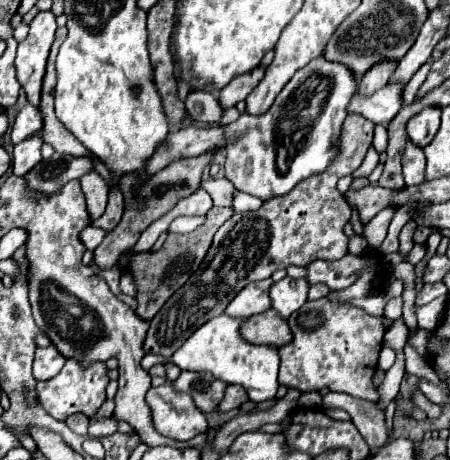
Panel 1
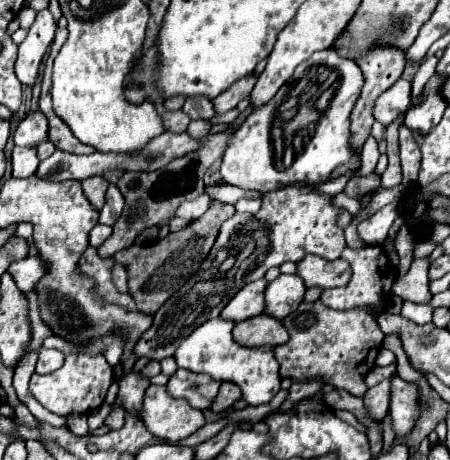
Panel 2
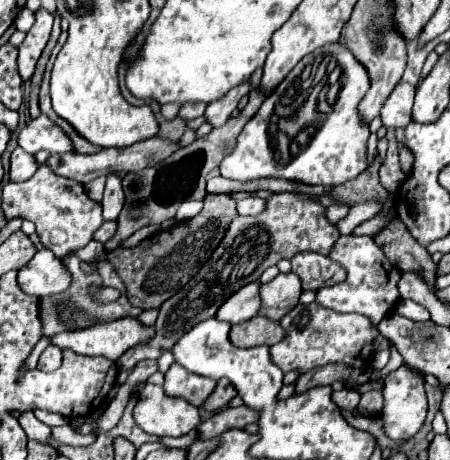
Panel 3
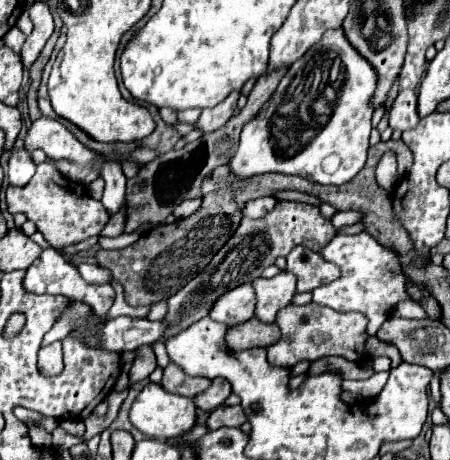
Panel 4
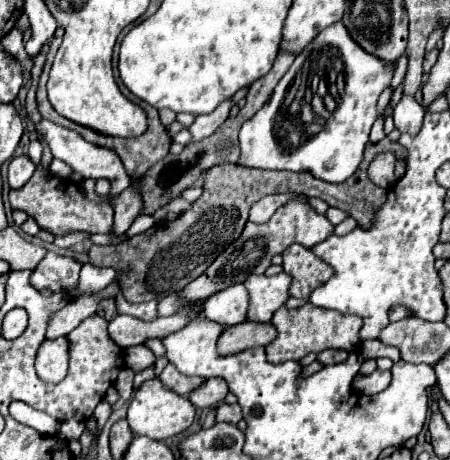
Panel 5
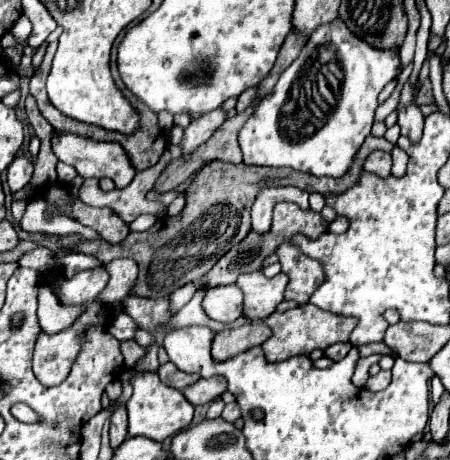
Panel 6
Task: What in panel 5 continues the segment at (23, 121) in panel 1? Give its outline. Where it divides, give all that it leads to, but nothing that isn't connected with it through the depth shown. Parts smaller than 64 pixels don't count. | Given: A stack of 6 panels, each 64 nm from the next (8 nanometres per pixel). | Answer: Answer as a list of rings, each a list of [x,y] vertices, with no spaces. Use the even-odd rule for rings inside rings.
[[[42,120],[36,130],[44,136],[44,140],[48,142],[50,150],[52,150],[52,156],[66,162],[74,172],[82,174],[84,178],[108,178],[112,182],[112,190],[110,194],[120,194],[122,190],[126,190],[132,182],[132,178],[128,176],[128,172],[124,170],[124,164],[120,160],[120,156],[116,156],[110,148],[102,148],[102,146],[96,146],[96,144],[90,144],[86,142],[80,134],[68,130],[68,128],[62,128],[58,124],[52,124],[48,120]]]

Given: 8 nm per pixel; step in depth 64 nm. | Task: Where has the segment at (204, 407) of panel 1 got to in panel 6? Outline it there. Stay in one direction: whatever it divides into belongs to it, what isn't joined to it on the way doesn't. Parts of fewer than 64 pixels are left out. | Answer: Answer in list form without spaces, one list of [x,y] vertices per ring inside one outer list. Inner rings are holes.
[[[166,362],[166,364],[160,364],[158,368],[158,374],[160,374],[160,380],[172,388],[178,388],[182,390],[184,386],[196,382],[200,376],[196,374],[188,374],[188,372],[180,372],[172,362]]]

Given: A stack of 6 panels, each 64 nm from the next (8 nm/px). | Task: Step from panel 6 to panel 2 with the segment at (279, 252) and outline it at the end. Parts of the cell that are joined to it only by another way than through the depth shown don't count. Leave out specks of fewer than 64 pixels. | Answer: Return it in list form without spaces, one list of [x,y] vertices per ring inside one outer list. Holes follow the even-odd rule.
[[[304,256],[300,264],[296,264],[298,276],[304,280],[306,288],[336,288],[348,284],[350,266],[344,260],[324,260],[320,256]]]

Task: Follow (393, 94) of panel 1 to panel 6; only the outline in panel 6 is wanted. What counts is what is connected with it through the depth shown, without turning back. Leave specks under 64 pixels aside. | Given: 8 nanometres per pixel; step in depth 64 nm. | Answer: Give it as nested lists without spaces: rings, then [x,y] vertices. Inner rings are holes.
[[[410,104],[398,112],[398,124],[404,136],[408,136],[414,144],[420,142],[420,136],[424,132],[424,116],[416,104]]]

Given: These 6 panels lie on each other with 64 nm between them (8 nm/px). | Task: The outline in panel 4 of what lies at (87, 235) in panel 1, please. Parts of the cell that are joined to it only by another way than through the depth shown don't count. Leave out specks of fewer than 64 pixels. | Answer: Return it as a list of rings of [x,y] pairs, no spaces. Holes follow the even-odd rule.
[[[126,204],[110,218],[110,224],[102,230],[104,236],[120,236],[120,234],[124,234],[124,208],[126,208]]]

